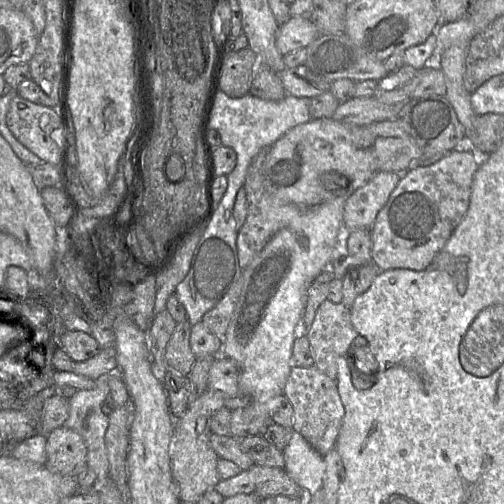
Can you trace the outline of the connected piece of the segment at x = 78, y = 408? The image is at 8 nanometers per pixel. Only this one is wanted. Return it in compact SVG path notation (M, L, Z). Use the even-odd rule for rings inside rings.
M101 375L94 381L94 387L89 390L78 390L70 399L69 417L63 426L77 432L83 439L87 448L87 467L96 473L98 483L105 483L109 478L109 460L104 436L108 427L109 419L101 411L101 405L109 396L109 375Z

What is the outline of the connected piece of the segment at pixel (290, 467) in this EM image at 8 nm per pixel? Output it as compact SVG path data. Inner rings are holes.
M292 431L283 453L287 474L303 490L316 495L323 484L326 469L324 457L295 431Z

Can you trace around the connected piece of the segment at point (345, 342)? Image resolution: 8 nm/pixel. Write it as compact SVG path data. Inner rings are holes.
M328 300L317 309L305 335L313 352L314 366L333 380L337 378L338 358L348 355L353 342L367 341L352 326L350 309L342 302L334 304Z

